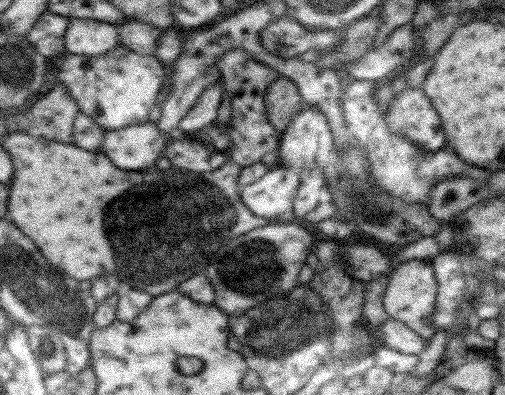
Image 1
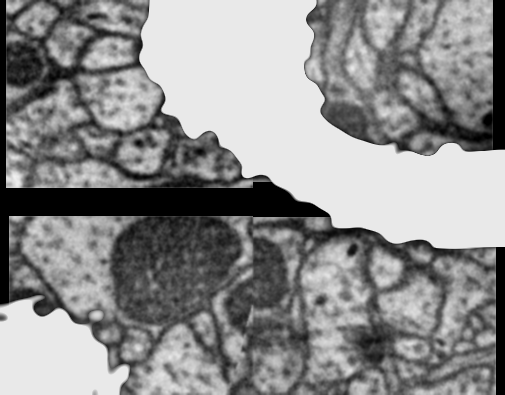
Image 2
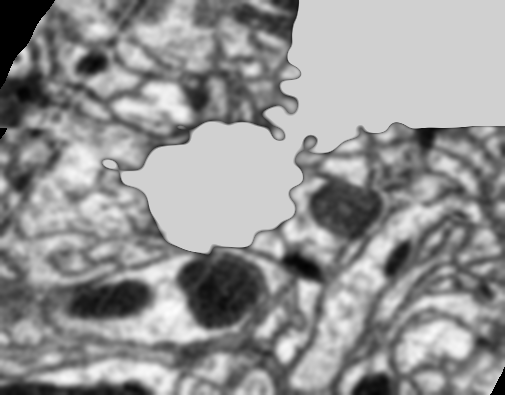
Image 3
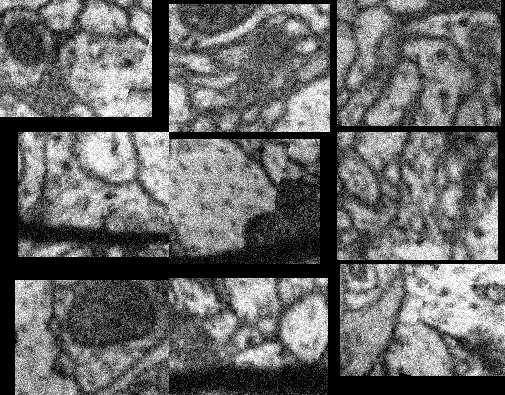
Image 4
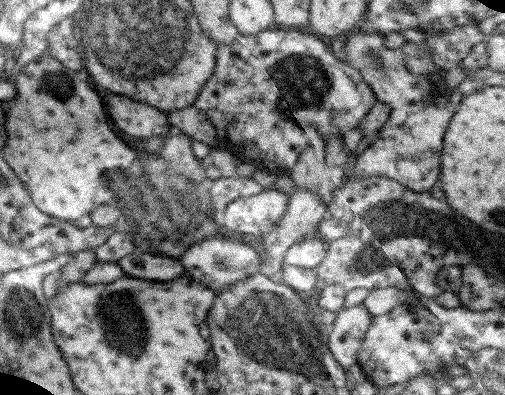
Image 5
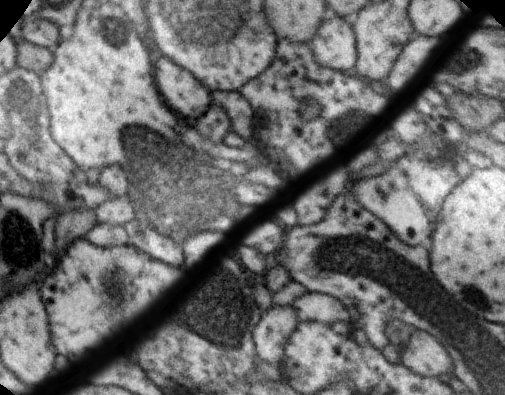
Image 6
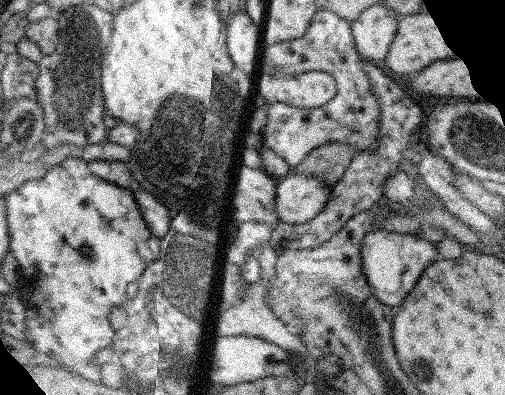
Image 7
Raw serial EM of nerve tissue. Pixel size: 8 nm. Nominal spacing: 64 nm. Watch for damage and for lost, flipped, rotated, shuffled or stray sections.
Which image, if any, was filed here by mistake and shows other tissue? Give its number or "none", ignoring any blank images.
3

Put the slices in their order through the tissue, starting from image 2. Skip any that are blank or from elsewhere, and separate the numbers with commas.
2, 1, 4, 7, 6, 5

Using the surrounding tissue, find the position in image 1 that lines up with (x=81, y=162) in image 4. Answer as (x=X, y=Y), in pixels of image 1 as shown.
(x=386, y=132)

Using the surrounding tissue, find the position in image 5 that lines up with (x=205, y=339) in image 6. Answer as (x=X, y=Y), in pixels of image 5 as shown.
(x=290, y=373)

